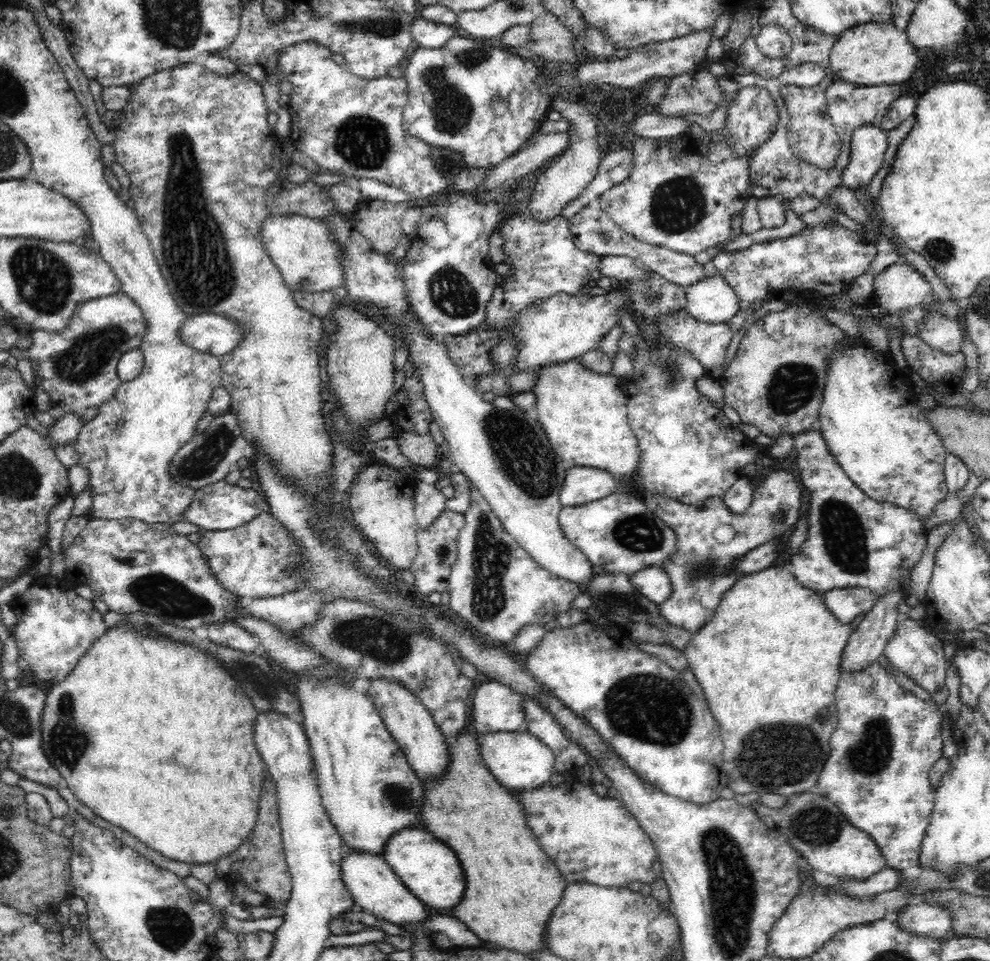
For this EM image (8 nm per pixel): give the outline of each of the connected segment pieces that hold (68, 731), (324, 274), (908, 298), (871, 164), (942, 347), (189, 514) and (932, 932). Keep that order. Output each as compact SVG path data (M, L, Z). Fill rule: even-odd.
M122 622L122 626L116 626L116 628L112 628L112 630L107 630L107 632L101 635L100 638L97 638L96 642L93 642L92 646L88 649L88 652L80 657L75 669L66 676L66 678L56 682L55 685L45 693L43 716L41 718L41 738L44 754L50 758L51 765L55 766L56 770L60 771L61 778L66 780L66 784L73 792L74 796L76 796L84 806L92 808L94 814L97 814L102 820L106 820L106 822L110 822L110 824L114 824L114 826L126 830L128 834L131 834L134 838L138 838L140 842L144 842L144 844L152 848L152 850L160 852L162 856L166 856L166 858L170 858L170 860L176 860L176 862L185 862L188 865L215 863L217 860L226 858L231 852L234 852L242 844L248 842L250 836L253 834L258 818L258 792L264 790L268 783L268 772L266 771L267 765L263 761L259 750L256 750L254 740L252 740L252 738L255 738L255 731L252 732L252 726L255 726L255 718L259 711L254 710L254 706L252 706L253 702L248 700L249 697L244 692L242 683L238 683L238 681L236 681L227 670L224 670L224 667L205 650L198 650L195 646L187 644L187 642L177 642L177 640L164 638L164 636L142 636L129 625L129 622Z
M302 214L271 215L261 230L263 247L279 268L284 284L293 291L341 290L344 284L343 246L323 219Z
M892 264L875 276L870 303L880 306L887 315L902 316L931 294L930 284L912 265Z
M874 125L859 126L851 136L850 161L842 173L843 186L859 189L868 185L882 168L888 148L887 131Z
M940 313L926 315L917 326L917 335L932 348L952 354L960 351L965 331L959 318L948 318Z
M226 480L208 484L204 488L196 489L189 503L188 510L184 510L186 521L196 524L200 529L206 530L232 530L233 527L242 526L250 522L260 512L268 511L269 506L262 492L253 489L244 489L238 485L230 485Z
M914 903L889 917L900 923L904 931L940 940L946 938L954 924L952 915L944 907L928 903Z

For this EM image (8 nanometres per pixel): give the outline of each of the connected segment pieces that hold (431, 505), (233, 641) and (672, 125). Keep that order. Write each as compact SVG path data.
M416 482L413 497L418 530L427 529L440 516L440 513L447 509L444 505L446 497L432 484Z
M212 623L205 627L208 630L209 639L218 645L252 653L261 644L258 637L240 628L236 623Z
M660 112L655 114L642 114L634 120L632 132L636 132L642 138L666 138L678 136L678 134L690 131L690 122L684 117L666 116Z

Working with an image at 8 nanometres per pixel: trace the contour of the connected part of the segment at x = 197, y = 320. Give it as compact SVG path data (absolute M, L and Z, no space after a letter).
M194 314L184 320L177 336L189 348L221 358L234 350L241 340L241 330L236 321L221 314Z

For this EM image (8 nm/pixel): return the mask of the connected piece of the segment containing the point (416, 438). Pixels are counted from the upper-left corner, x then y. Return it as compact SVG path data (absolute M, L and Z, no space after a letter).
M403 432L398 435L397 442L400 452L416 468L436 467L441 448L436 445L431 435Z

